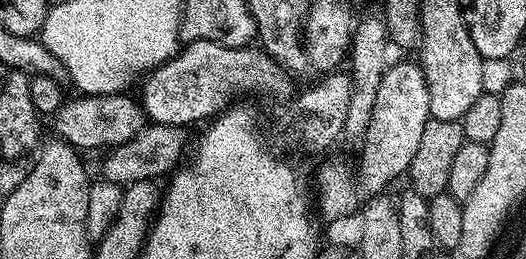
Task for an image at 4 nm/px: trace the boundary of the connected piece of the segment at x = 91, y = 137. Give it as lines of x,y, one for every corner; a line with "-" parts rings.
114,92
108,96
76,95
76,100
68,99
55,113
53,123
58,139
68,140
74,148
103,148
110,150
132,140
145,127
145,111
142,103
131,94

